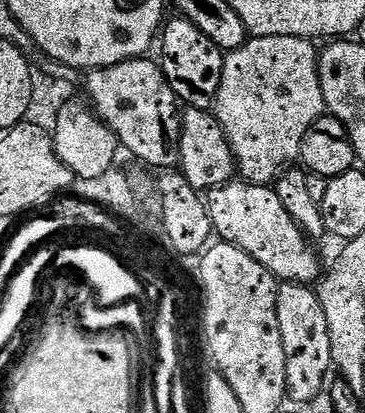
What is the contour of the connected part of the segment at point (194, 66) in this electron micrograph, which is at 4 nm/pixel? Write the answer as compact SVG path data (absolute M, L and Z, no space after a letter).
M181 16L173 17L167 19L166 29L162 34L162 42L164 38L162 65L166 80L170 84L170 88L174 88L176 97L185 107L193 110L211 111L216 105L216 97L224 79L226 54L220 50L218 44L210 40L210 36L204 35L190 19Z

